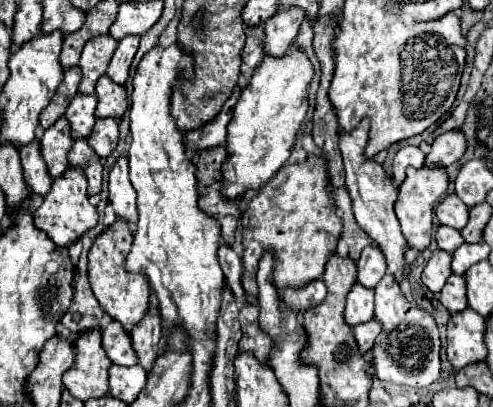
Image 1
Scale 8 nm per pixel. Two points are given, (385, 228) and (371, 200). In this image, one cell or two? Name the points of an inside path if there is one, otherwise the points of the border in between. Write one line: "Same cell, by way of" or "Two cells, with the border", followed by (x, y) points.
Same cell, by way of (386, 227)

